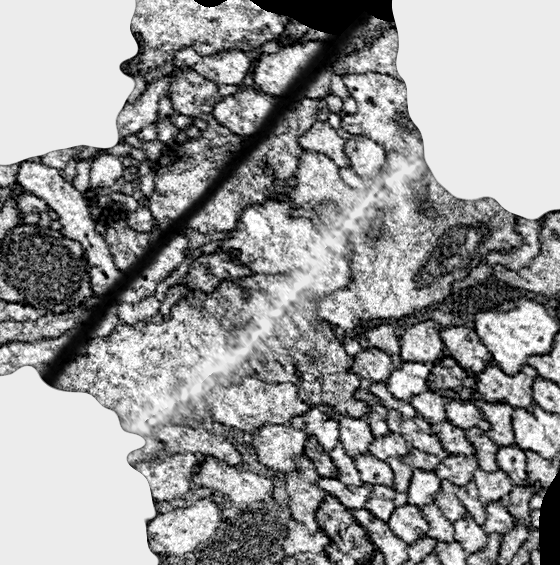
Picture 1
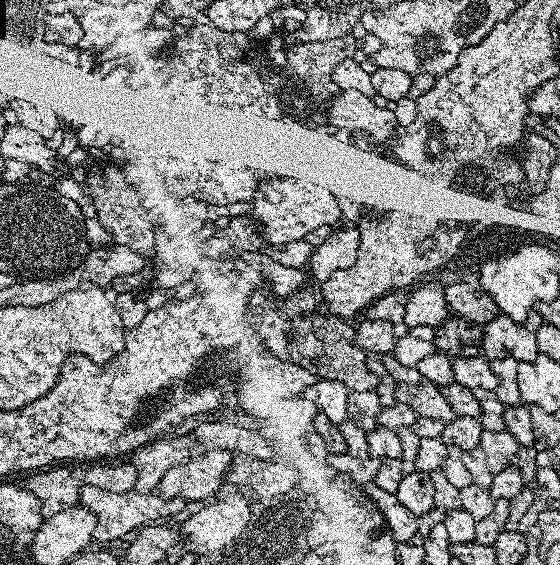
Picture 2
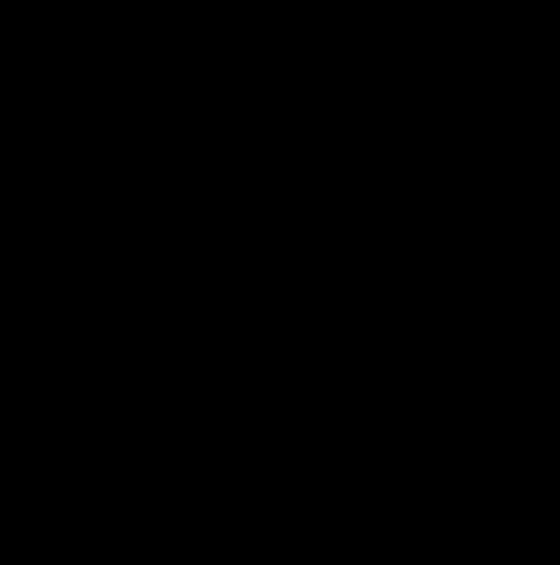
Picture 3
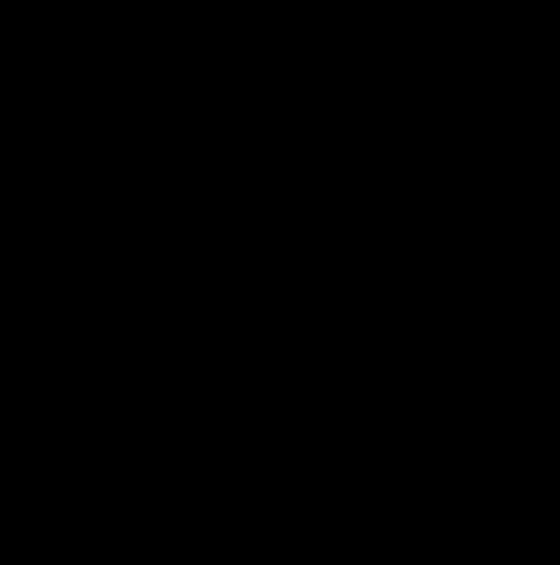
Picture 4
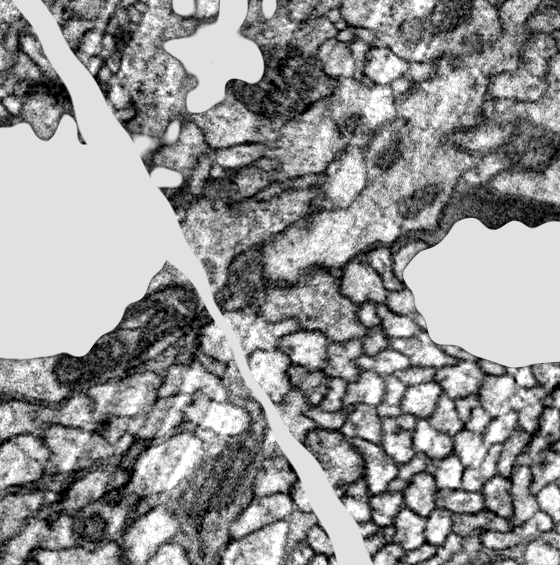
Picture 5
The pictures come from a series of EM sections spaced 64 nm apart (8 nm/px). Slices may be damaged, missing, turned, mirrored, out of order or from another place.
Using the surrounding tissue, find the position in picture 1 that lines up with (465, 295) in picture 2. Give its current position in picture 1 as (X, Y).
(461, 341)

